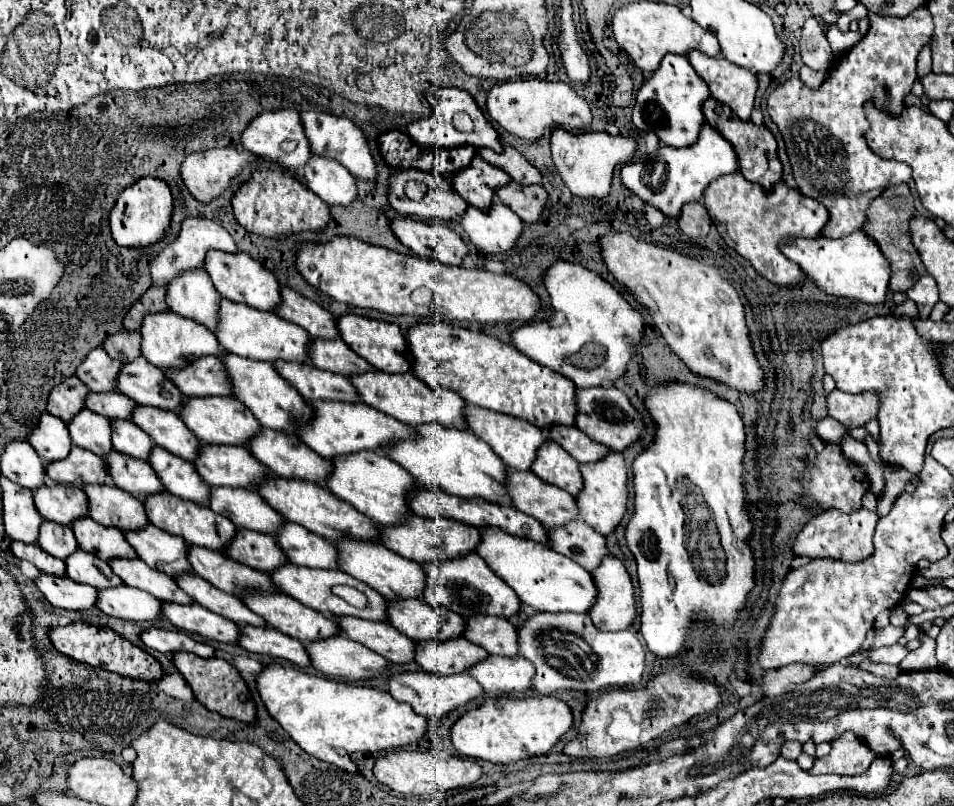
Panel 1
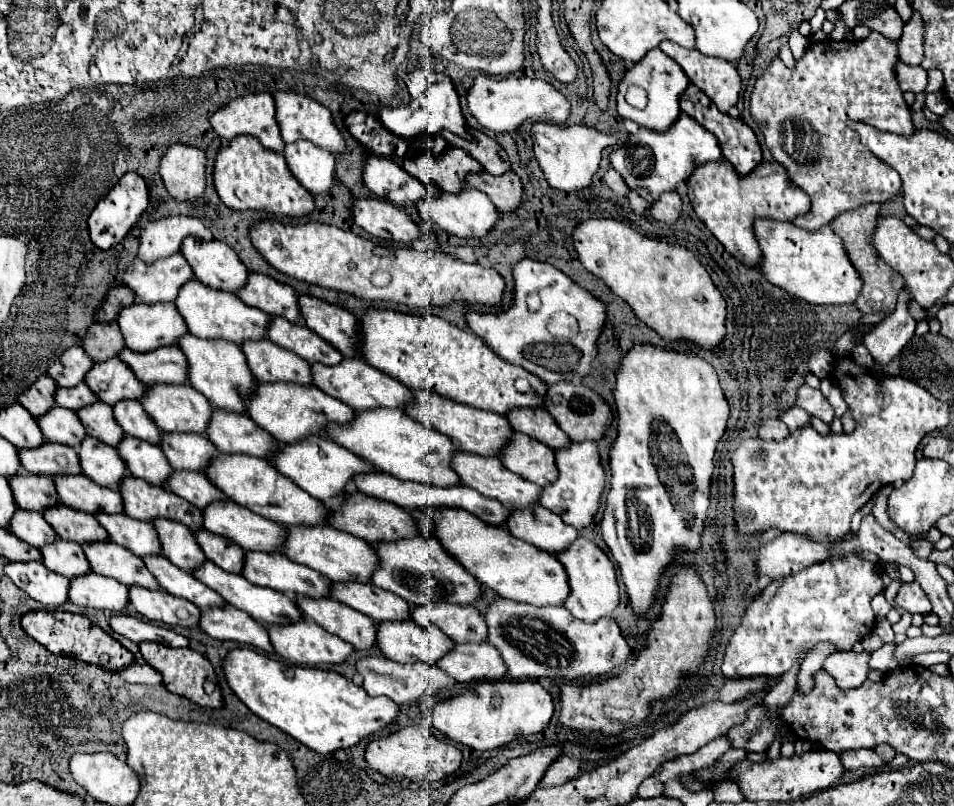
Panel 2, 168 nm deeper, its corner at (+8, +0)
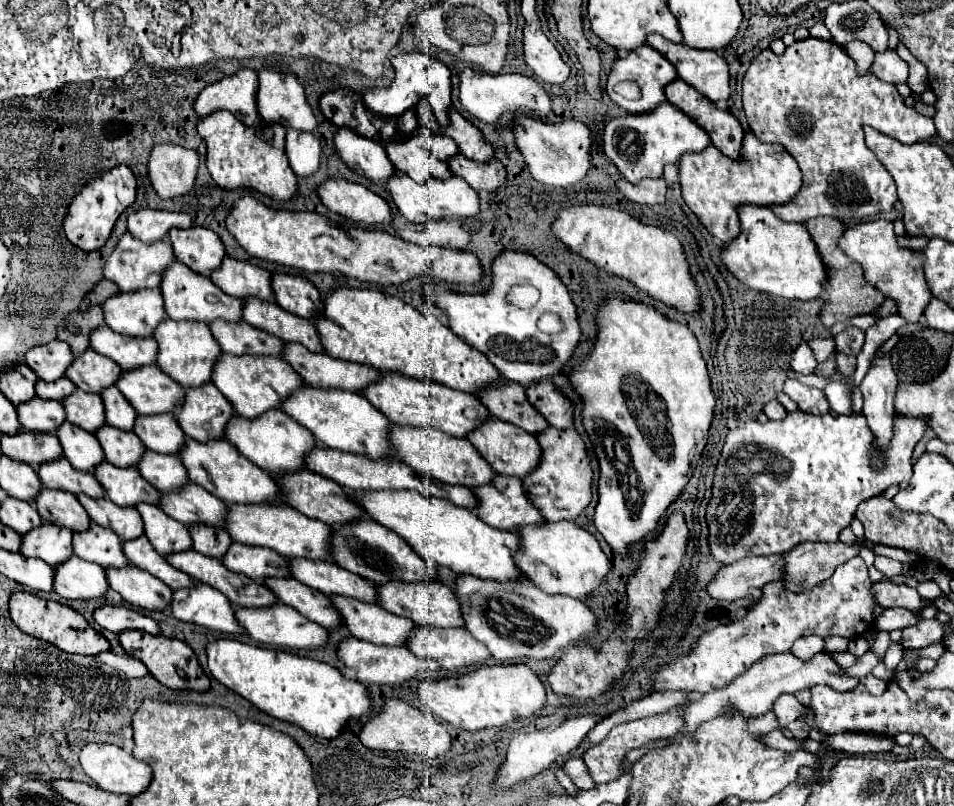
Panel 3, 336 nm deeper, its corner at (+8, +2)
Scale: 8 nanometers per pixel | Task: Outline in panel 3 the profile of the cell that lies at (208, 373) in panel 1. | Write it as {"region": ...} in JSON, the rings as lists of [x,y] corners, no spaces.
{"region":[[[105,324],[97,326],[91,332],[89,344],[95,352],[111,358],[123,370],[139,368],[145,364],[155,364],[155,356],[157,356],[157,344],[153,338],[123,336],[123,334],[113,332]]]}

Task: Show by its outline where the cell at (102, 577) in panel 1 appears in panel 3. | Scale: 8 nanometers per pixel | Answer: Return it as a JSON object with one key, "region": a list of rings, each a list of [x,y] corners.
{"region":[[[43,522],[41,526],[23,534],[23,544],[19,552],[27,558],[41,558],[49,566],[55,566],[73,556],[71,538],[73,538],[71,530],[55,526],[51,522]]]}

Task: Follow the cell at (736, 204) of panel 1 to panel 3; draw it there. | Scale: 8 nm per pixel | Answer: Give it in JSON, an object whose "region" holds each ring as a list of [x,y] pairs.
{"region":[[[745,132],[739,160],[723,156],[711,144],[701,152],[683,154],[679,160],[679,184],[683,200],[691,212],[709,230],[709,234],[725,244],[739,232],[737,206],[787,204],[801,186],[801,170],[795,158],[781,144],[765,144],[753,132]]]}

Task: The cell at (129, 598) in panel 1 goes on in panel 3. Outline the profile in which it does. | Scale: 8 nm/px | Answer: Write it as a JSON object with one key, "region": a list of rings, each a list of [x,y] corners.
{"region":[[[71,556],[67,562],[57,564],[53,576],[53,590],[67,600],[91,600],[109,590],[105,570],[99,564]]]}

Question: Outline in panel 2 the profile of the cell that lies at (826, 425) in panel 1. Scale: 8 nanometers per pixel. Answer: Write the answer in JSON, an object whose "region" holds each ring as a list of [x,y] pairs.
{"region":[[[793,406],[793,408],[789,408],[787,412],[783,412],[783,414],[781,414],[781,420],[789,426],[791,432],[801,430],[801,428],[805,428],[805,426],[811,426],[811,414],[807,414],[807,412],[805,412],[803,408],[799,408],[799,406]]]}

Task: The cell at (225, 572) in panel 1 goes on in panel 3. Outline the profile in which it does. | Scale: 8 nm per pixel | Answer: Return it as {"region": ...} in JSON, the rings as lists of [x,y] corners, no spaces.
{"region":[[[153,504],[135,506],[145,522],[145,536],[159,554],[171,554],[191,548],[191,536],[185,524],[173,520]]]}

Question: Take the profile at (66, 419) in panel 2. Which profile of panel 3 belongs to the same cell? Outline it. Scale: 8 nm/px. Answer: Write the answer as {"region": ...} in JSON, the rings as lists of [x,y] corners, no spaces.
{"region":[[[33,398],[29,402],[21,402],[15,406],[19,424],[23,430],[33,430],[33,432],[55,432],[59,424],[65,420],[63,404],[57,400],[43,400],[43,398]]]}

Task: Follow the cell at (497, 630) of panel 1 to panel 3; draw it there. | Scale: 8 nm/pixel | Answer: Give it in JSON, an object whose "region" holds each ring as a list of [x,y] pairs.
{"region":[[[389,580],[377,586],[377,604],[395,616],[413,620],[419,626],[427,626],[427,624],[437,626],[437,628],[461,628],[463,626],[463,616],[459,612],[459,602],[455,600],[453,590],[437,580],[425,580],[419,584],[417,582],[405,584],[399,580]]]}

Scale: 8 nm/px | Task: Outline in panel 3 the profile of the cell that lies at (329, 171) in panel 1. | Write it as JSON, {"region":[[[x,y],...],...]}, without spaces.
{"region":[[[287,130],[285,154],[297,176],[311,176],[321,162],[321,144],[313,132]]]}

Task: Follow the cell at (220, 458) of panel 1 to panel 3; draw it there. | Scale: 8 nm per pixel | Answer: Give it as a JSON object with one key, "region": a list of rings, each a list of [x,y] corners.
{"region":[[[155,414],[155,416],[137,416],[133,432],[145,444],[145,448],[159,454],[179,454],[179,448],[185,444],[185,434],[179,428],[173,414]]]}

